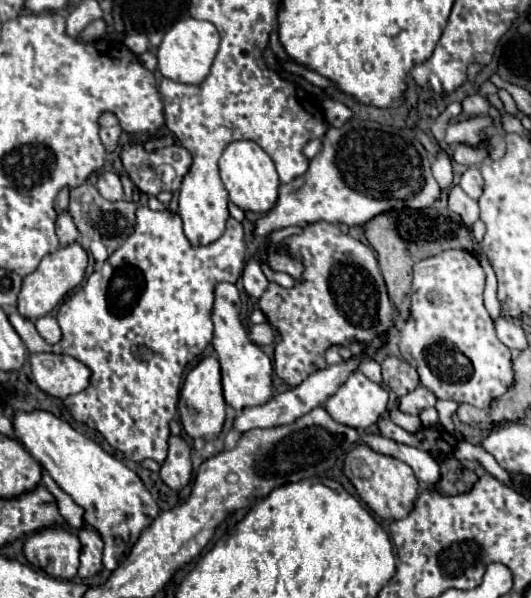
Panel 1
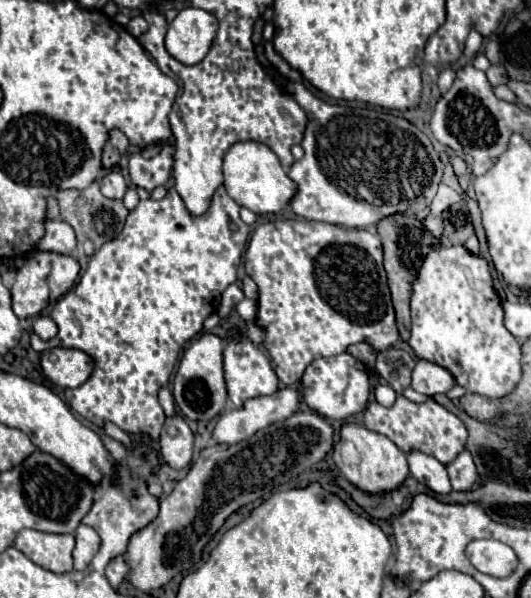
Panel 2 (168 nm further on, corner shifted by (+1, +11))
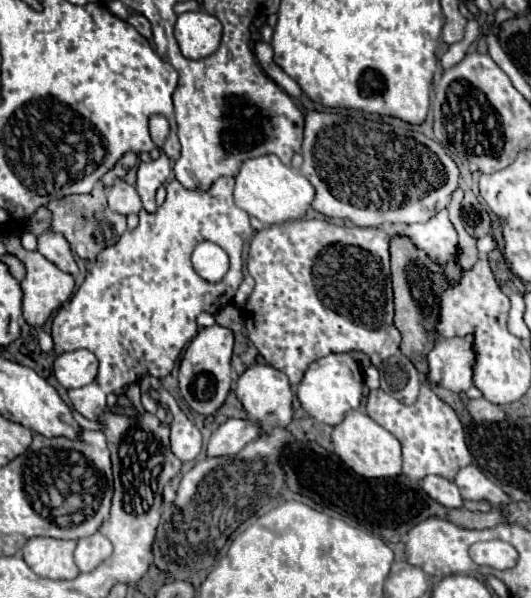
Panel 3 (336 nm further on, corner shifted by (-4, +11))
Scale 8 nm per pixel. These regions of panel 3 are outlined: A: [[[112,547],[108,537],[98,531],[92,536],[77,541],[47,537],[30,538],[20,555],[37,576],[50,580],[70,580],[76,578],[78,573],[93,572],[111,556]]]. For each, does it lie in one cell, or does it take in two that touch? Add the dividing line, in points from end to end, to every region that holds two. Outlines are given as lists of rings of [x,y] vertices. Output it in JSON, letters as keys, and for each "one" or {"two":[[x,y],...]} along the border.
{"A":{"two":[[77,541],[72,555],[79,572]]}}

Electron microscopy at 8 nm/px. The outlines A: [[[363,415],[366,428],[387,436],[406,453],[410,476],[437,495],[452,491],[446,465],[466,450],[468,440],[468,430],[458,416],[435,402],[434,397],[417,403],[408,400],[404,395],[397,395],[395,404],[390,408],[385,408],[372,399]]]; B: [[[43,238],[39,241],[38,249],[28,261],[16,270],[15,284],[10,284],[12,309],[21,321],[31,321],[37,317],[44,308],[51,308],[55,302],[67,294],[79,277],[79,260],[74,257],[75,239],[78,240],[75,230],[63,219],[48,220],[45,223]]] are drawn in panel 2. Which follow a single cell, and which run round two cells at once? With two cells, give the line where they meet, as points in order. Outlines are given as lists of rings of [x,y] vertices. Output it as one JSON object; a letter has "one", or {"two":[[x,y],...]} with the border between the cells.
{"A":{"two":[[406,453],[410,449],[416,448],[432,455],[445,465]]},"B":{"two":[[37,249],[55,251],[73,255]]}}

